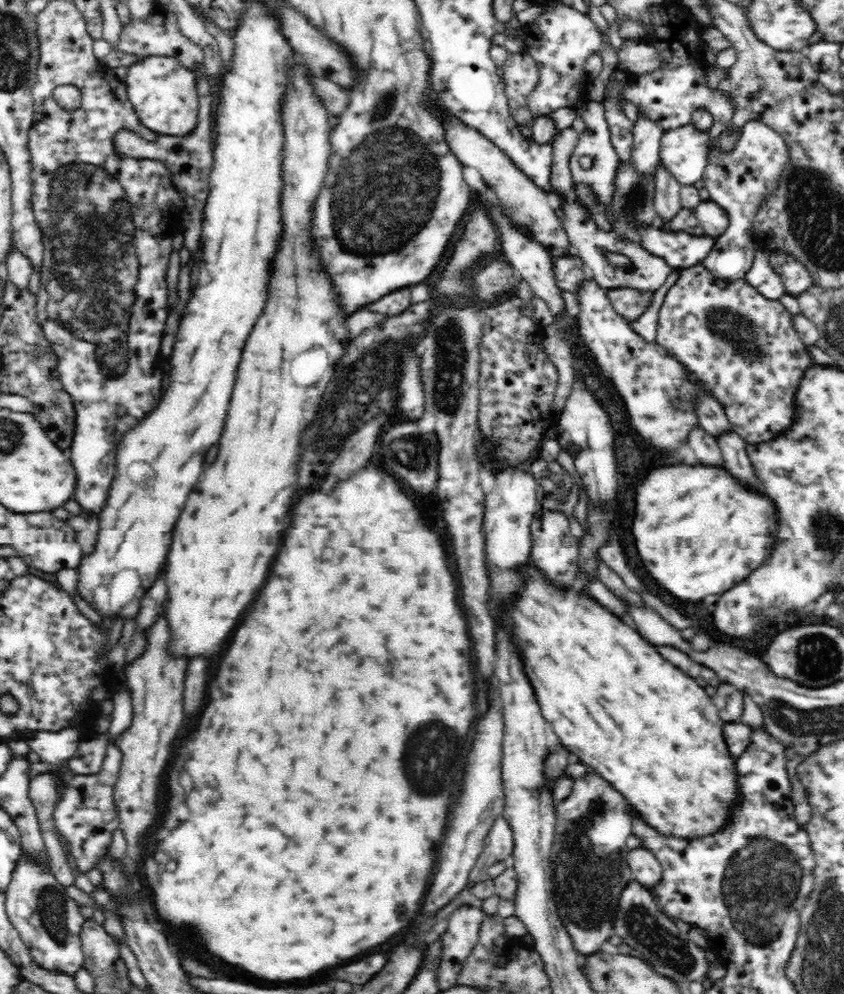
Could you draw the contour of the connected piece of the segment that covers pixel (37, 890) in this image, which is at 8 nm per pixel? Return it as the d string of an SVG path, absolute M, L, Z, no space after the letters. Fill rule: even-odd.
M22 851L13 877L10 878L10 886L4 893L5 911L10 924L20 933L21 939L27 945L31 957L34 958L34 962L38 964L39 968L66 973L73 977L78 970L82 970L85 955L81 948L79 934L85 921L80 914L80 907L76 900L68 895L68 889L62 887L62 884L54 877L49 857L38 859L32 853Z

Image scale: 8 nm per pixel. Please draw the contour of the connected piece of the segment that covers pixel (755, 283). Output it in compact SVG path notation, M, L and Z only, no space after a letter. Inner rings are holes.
M762 250L755 251L752 266L745 274L745 281L758 290L764 298L778 300L785 295L780 277L772 270L769 263L770 253Z

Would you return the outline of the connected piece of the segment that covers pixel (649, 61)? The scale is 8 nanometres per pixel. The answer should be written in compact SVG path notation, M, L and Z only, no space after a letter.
M626 39L618 51L618 60L618 68L625 72L644 74L659 67L655 48L639 39Z

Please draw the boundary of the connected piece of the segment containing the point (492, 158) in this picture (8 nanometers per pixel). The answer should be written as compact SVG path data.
M446 112L444 125L447 130L446 141L452 147L452 153L460 159L463 166L473 166L480 172L480 176L487 186L496 193L500 205L504 205L506 213L524 229L528 229L538 242L546 246L555 257L564 257L574 254L574 251L567 253L570 242L568 235L564 232L561 219L556 215L559 206L557 198L546 194L545 191L536 186L497 146L486 140L476 129L463 124L463 122Z

